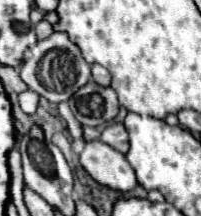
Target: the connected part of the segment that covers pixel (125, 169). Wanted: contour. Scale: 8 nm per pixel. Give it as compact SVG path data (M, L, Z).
M87 141L81 151L81 167L103 187L127 193L137 187L135 171L125 155L103 141Z

